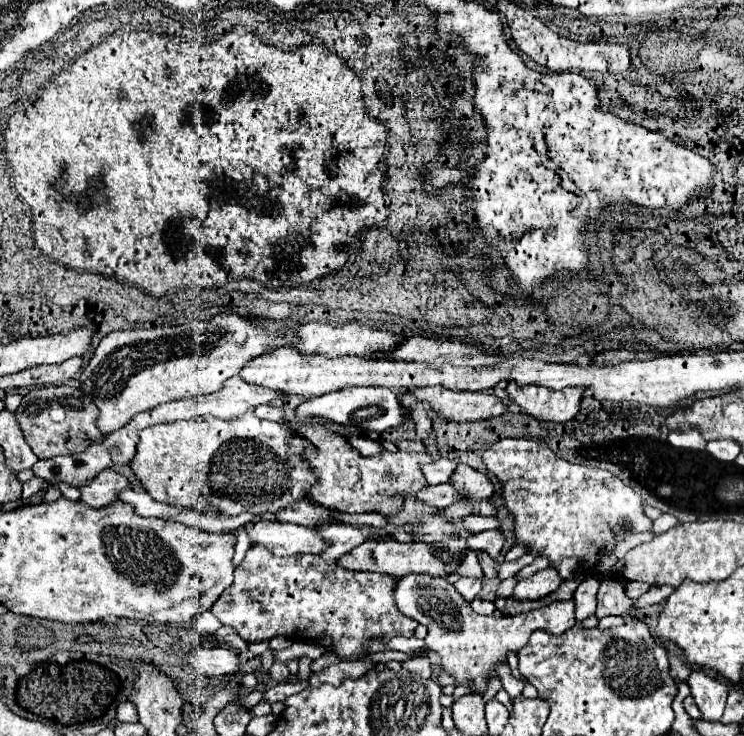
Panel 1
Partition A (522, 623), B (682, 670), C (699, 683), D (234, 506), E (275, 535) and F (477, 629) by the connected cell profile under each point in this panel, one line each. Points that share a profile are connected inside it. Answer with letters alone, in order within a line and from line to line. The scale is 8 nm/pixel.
A F
B
C
D
E

